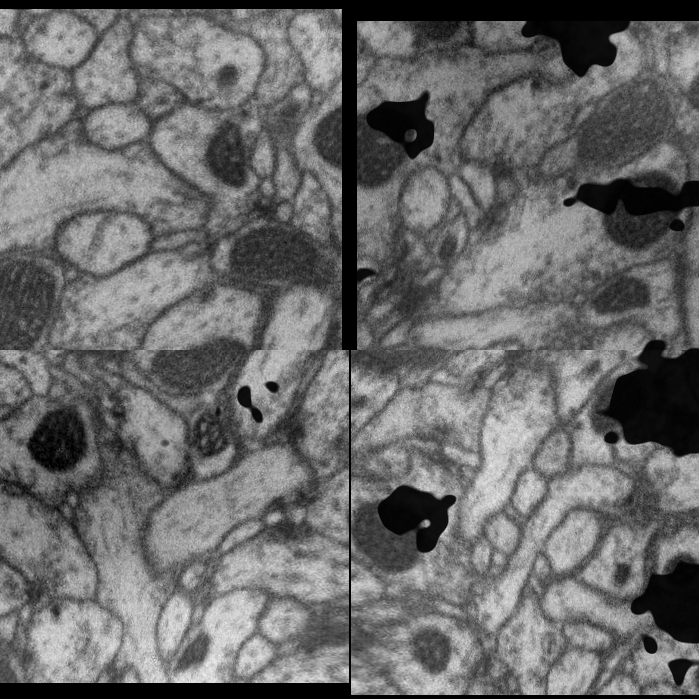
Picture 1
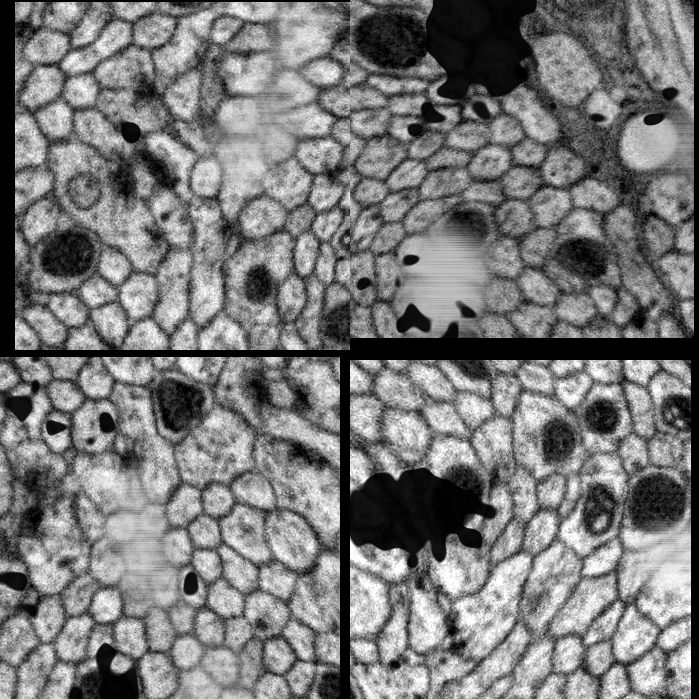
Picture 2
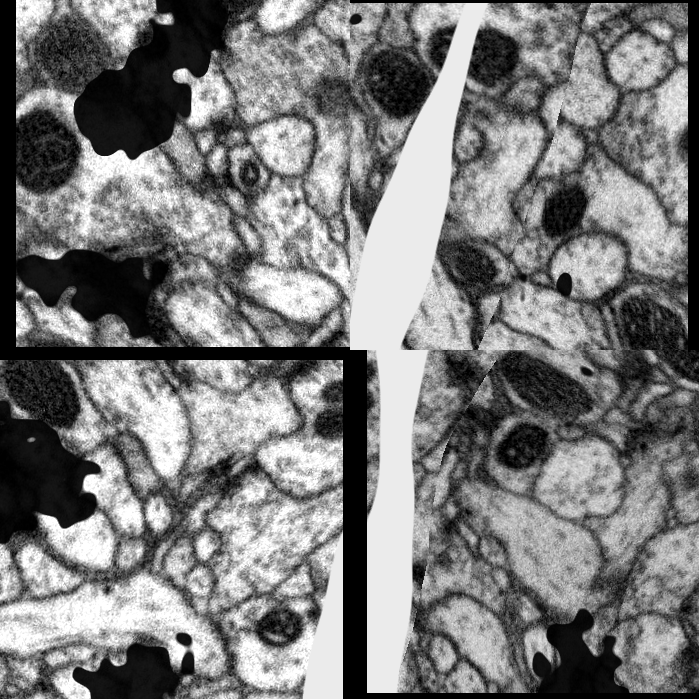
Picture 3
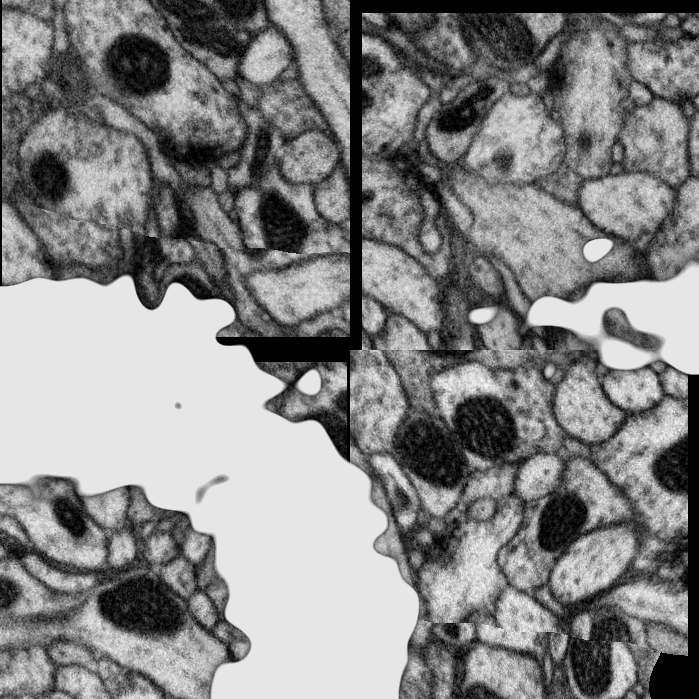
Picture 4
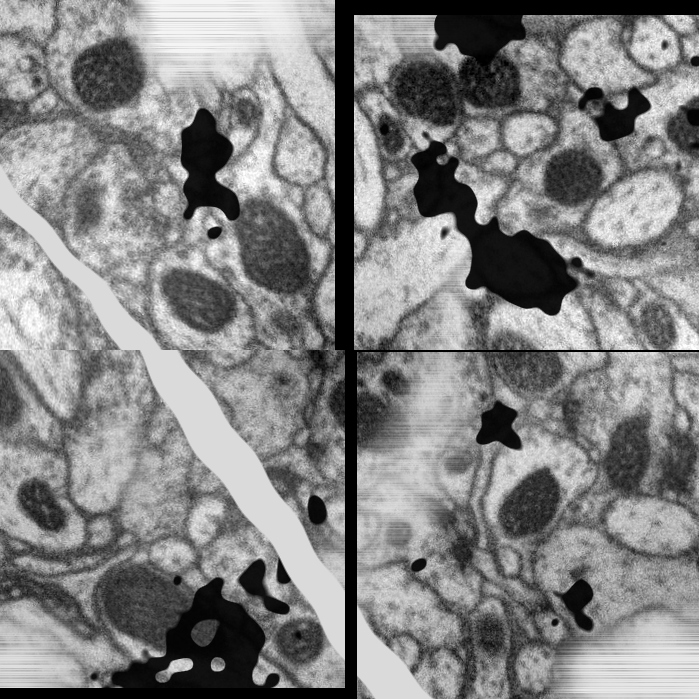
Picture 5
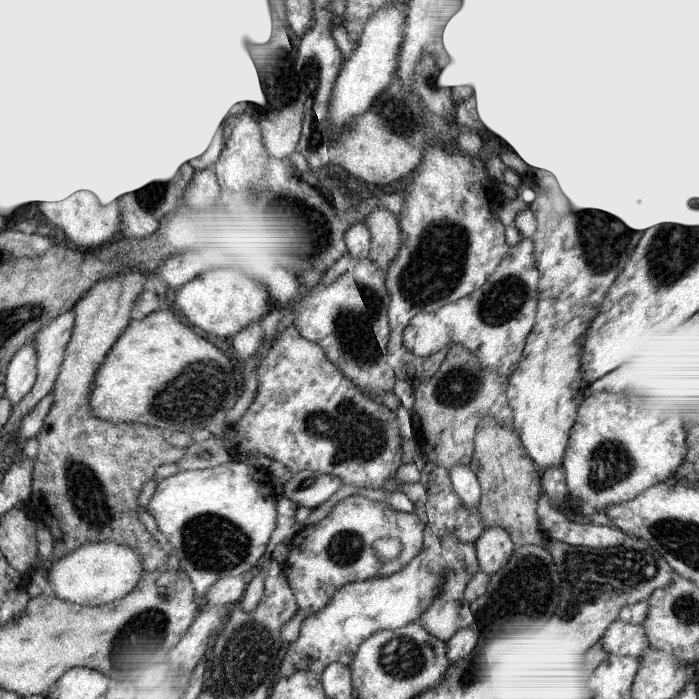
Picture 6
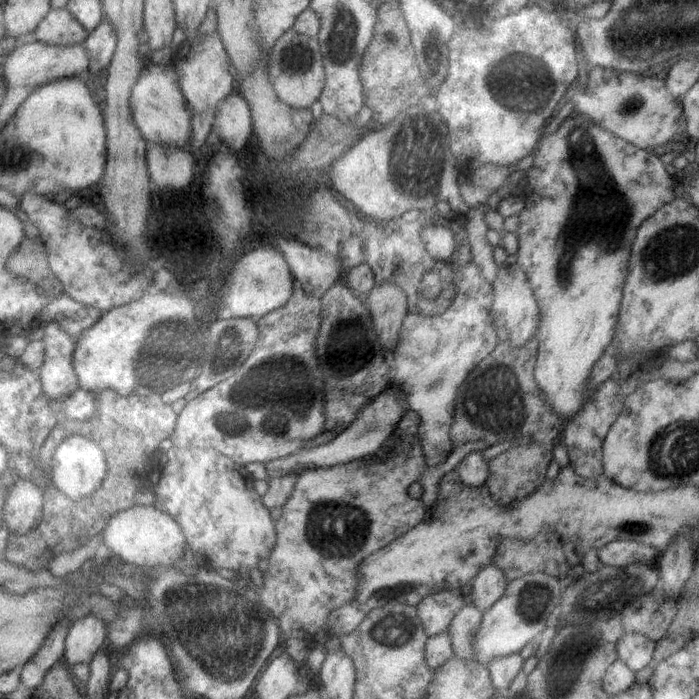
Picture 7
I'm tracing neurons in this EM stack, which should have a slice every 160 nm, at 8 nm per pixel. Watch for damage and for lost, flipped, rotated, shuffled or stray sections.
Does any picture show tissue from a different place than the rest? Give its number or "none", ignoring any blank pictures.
2

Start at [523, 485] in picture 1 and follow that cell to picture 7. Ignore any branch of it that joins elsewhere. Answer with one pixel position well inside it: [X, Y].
[488, 586]

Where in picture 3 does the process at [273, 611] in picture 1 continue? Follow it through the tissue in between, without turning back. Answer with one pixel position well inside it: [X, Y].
[442, 654]

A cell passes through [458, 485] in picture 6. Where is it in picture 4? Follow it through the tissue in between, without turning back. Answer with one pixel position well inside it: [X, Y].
[194, 542]

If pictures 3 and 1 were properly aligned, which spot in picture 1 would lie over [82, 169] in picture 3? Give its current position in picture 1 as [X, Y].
[608, 227]

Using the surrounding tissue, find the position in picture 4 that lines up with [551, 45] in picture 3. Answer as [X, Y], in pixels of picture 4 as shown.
[547, 414]

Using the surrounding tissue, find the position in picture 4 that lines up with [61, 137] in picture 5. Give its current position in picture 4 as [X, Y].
[86, 141]

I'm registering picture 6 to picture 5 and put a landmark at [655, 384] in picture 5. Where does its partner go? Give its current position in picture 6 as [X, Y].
[48, 425]

